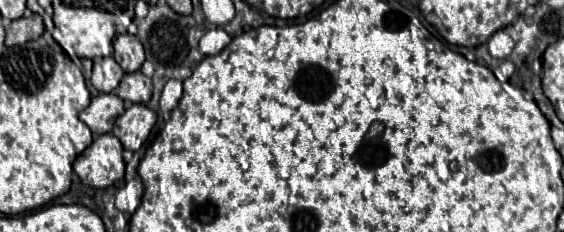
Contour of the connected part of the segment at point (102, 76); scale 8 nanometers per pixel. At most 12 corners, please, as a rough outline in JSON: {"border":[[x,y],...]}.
{"border":[[112,56],[94,60],[90,82],[112,92],[124,76]]}

